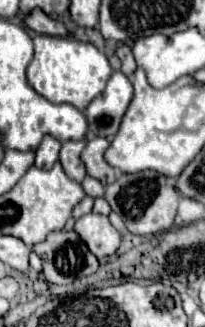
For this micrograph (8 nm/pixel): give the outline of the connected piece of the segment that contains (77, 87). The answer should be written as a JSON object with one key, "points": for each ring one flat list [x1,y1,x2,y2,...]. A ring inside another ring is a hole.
{"points":[[48,34,34,36,34,58,26,68,28,84,44,98,54,104,72,104,78,110,84,110,106,86,112,74,108,58,96,50,90,42,66,40]]}

